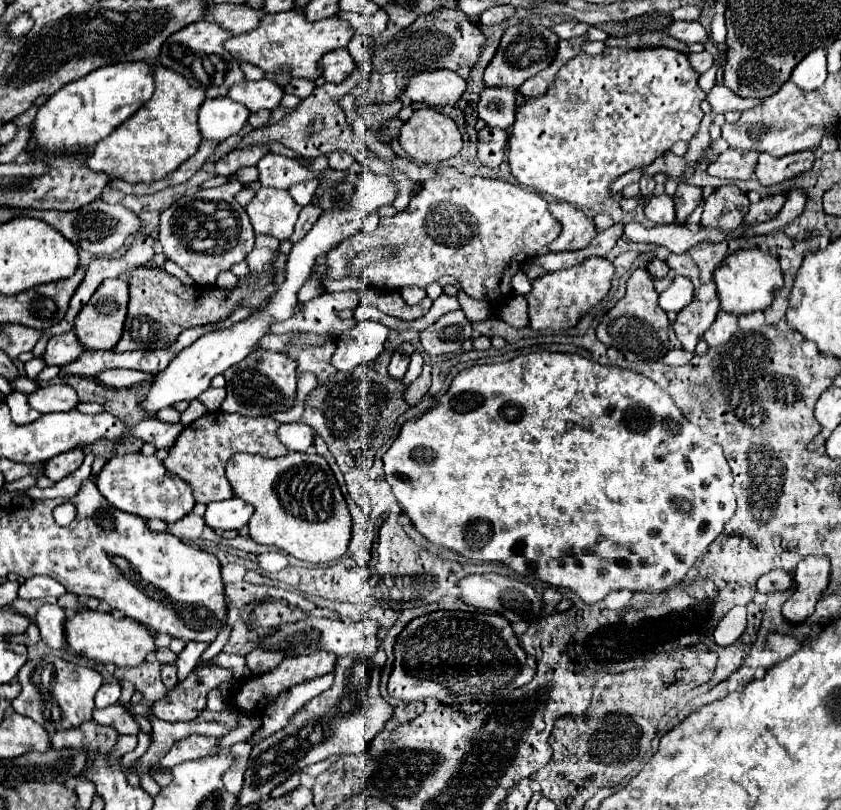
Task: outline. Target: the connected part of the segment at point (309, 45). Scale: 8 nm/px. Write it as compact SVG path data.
M289 10L289 12L263 16L263 20L259 22L259 26L255 30L229 38L225 48L231 52L231 56L235 60L251 62L251 64L263 68L265 72L273 74L281 66L291 66L293 78L317 80L321 76L321 68L319 68L321 56L331 50L337 50L337 48L347 48L347 44L351 42L353 36L355 36L355 28L339 16L325 18L319 22L309 22L303 12Z

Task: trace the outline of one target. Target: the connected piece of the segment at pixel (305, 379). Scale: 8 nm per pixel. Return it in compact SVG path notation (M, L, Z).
M301 374L297 384L297 398L307 400L307 394L315 388L315 376L313 374Z

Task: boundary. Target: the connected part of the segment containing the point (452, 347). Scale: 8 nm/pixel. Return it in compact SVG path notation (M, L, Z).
M461 310L449 312L441 316L431 328L421 332L421 346L431 356L459 352L463 340L467 340L471 332L471 322Z

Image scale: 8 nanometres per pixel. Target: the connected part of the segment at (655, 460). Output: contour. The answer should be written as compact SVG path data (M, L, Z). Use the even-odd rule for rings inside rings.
M529 352L509 362L473 366L459 372L435 408L401 426L399 436L383 454L383 470L399 506L411 518L417 532L429 542L449 548L469 560L501 562L523 576L535 576L547 584L565 586L577 592L587 604L595 604L609 592L621 588L659 592L681 582L689 568L707 552L707 546L723 532L725 522L735 514L733 476L725 452L693 424L693 414L683 416L671 396L647 376L617 366L601 366L572 353Z

